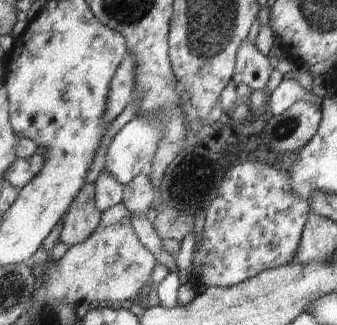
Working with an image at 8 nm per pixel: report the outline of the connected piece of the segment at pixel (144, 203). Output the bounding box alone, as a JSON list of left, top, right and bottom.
[122,172,157,217]

